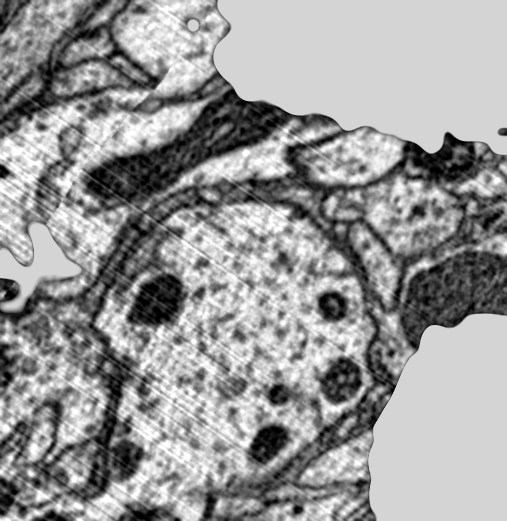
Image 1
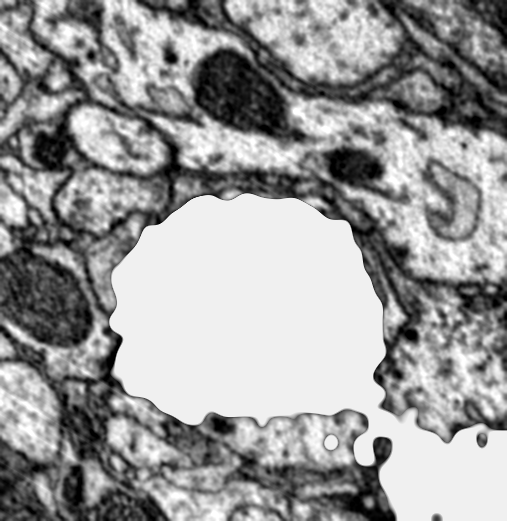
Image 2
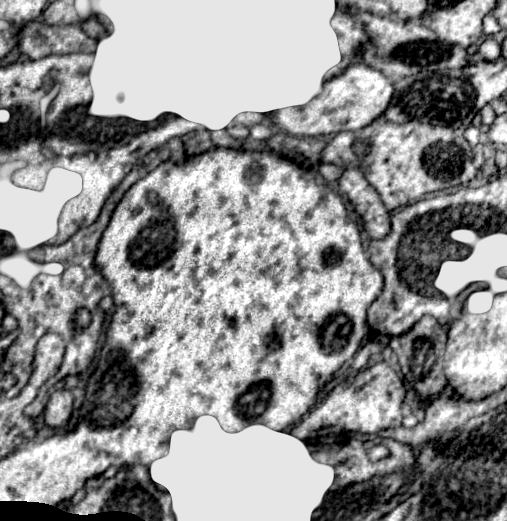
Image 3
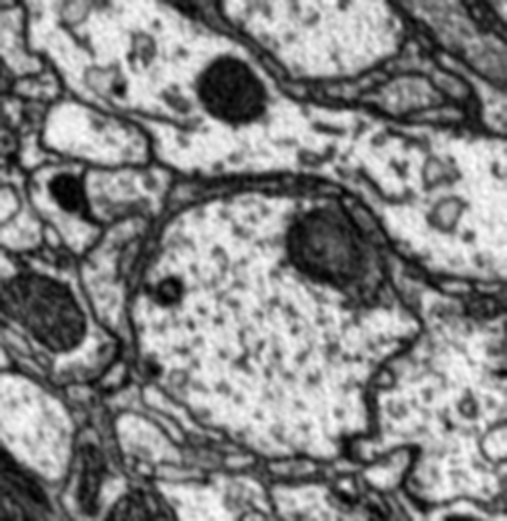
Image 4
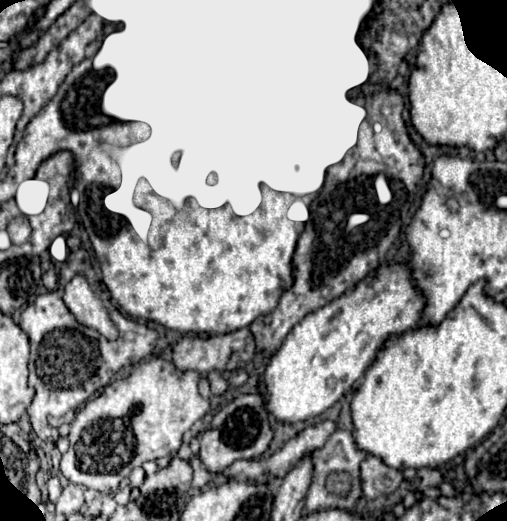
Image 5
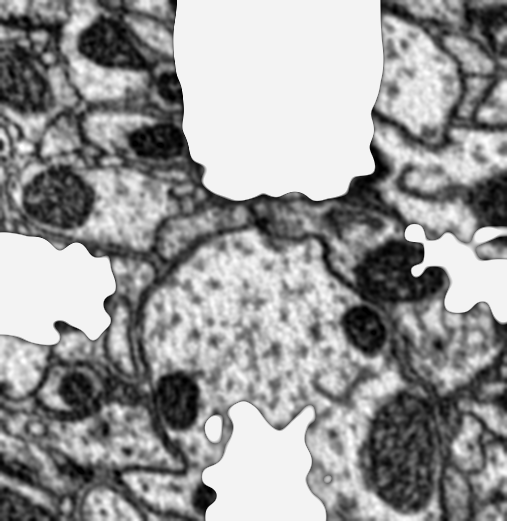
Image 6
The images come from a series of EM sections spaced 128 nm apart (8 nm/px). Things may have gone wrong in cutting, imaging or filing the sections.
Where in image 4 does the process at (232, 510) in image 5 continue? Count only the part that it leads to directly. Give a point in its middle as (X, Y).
(8, 25)

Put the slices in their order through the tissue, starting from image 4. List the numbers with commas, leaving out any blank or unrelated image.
4, 2, 1, 3, 6, 5

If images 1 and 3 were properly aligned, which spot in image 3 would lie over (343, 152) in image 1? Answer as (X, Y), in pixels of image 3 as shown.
(342, 101)

